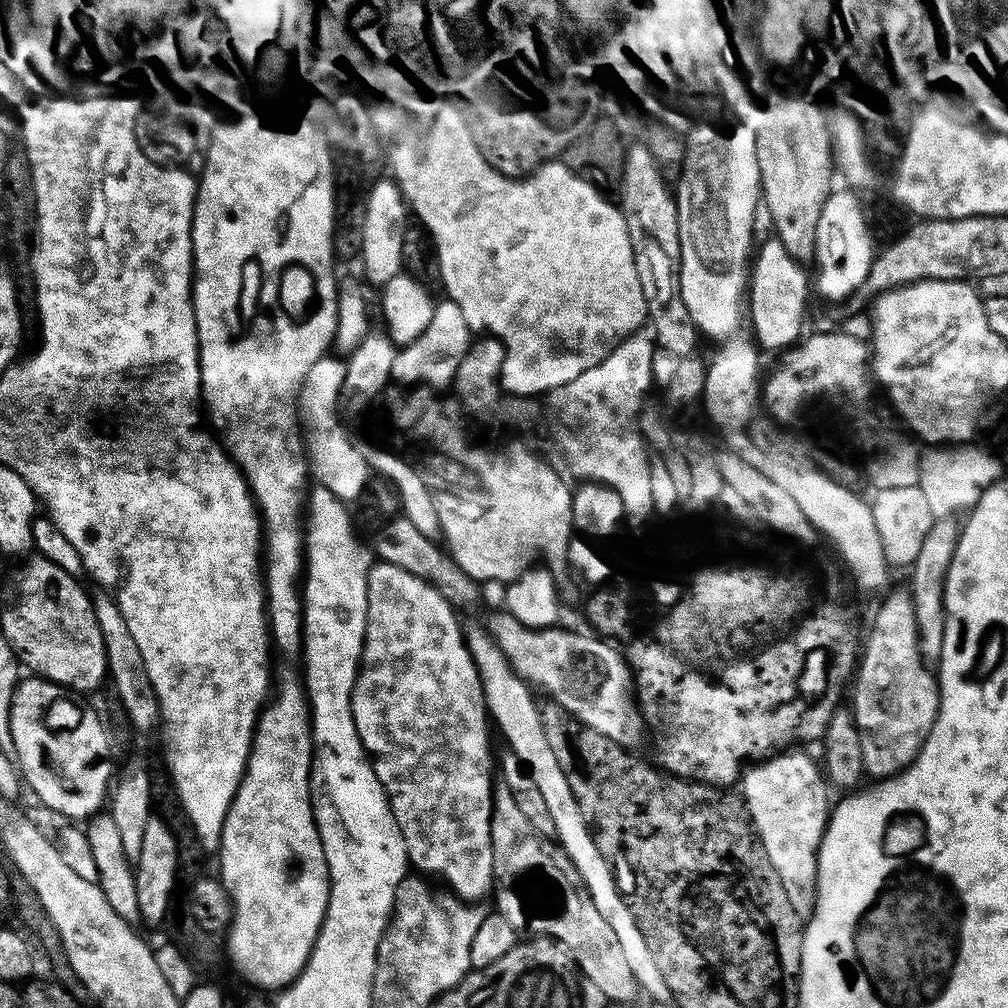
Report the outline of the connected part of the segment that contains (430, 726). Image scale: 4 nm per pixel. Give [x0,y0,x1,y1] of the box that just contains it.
[352,560,494,902]

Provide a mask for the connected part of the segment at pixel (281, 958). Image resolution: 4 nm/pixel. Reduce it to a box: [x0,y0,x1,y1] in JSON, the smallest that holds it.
[218,664,328,990]

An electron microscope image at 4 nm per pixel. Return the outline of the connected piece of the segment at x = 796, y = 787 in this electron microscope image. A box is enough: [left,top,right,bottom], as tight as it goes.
[742,750,830,918]

